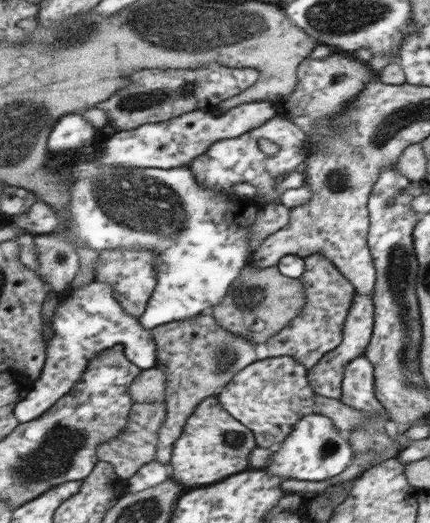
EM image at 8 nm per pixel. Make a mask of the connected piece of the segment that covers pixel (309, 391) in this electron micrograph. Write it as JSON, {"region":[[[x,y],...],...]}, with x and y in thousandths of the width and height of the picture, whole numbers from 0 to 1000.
{"region":[[[672,681],[588,692],[549,715],[502,755],[547,801],[593,828],[595,851],[602,857],[658,845],[700,801],[740,790],[740,780],[730,774],[733,748],[719,730],[716,706]]]}

